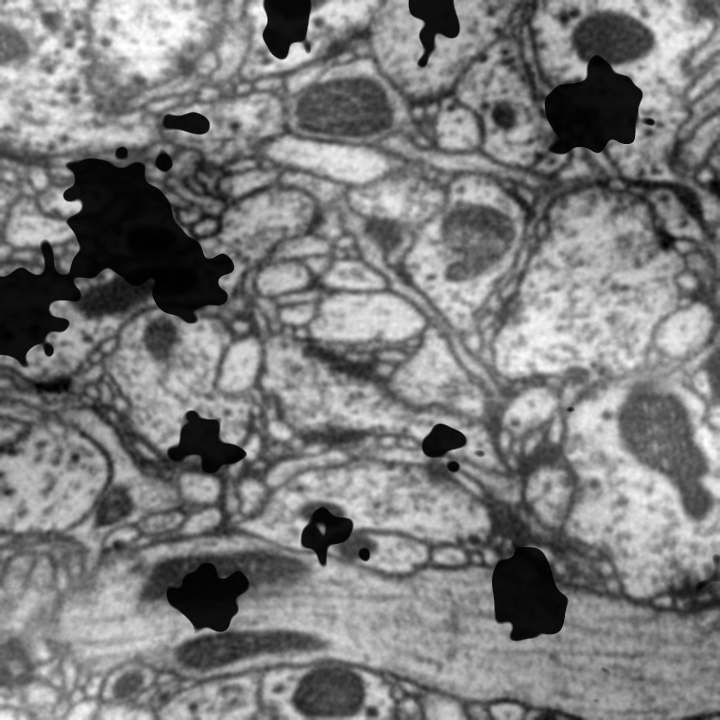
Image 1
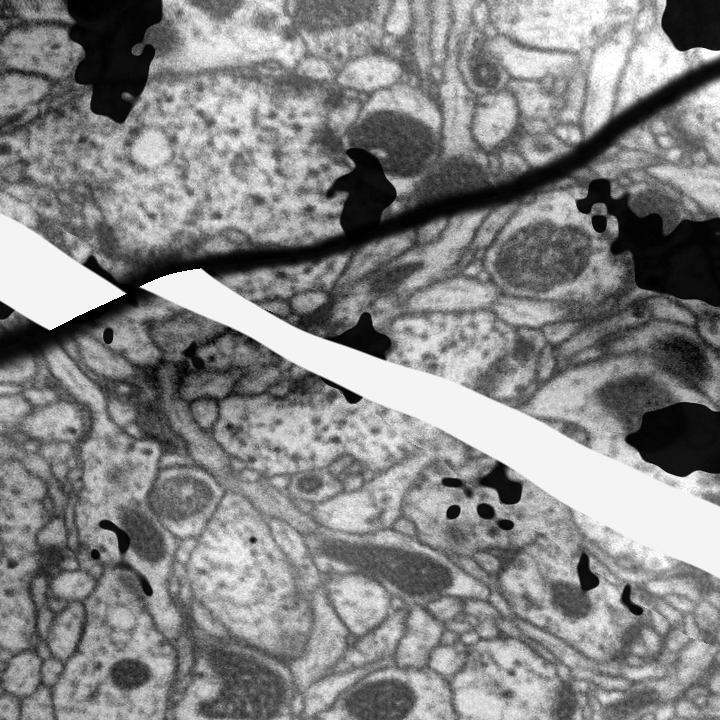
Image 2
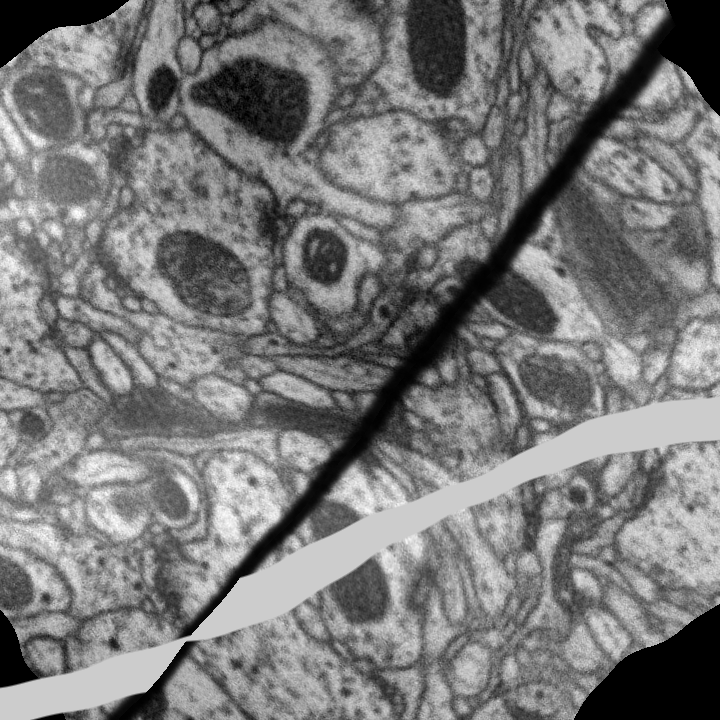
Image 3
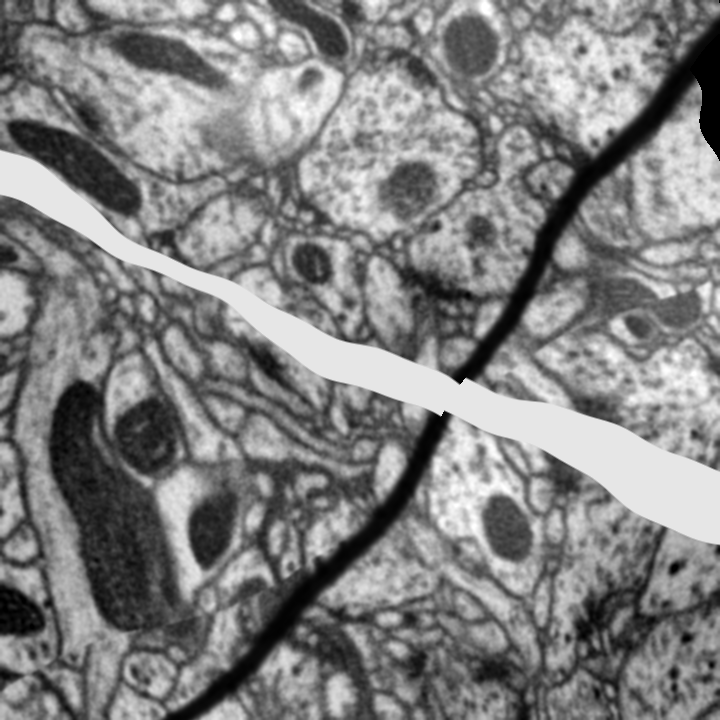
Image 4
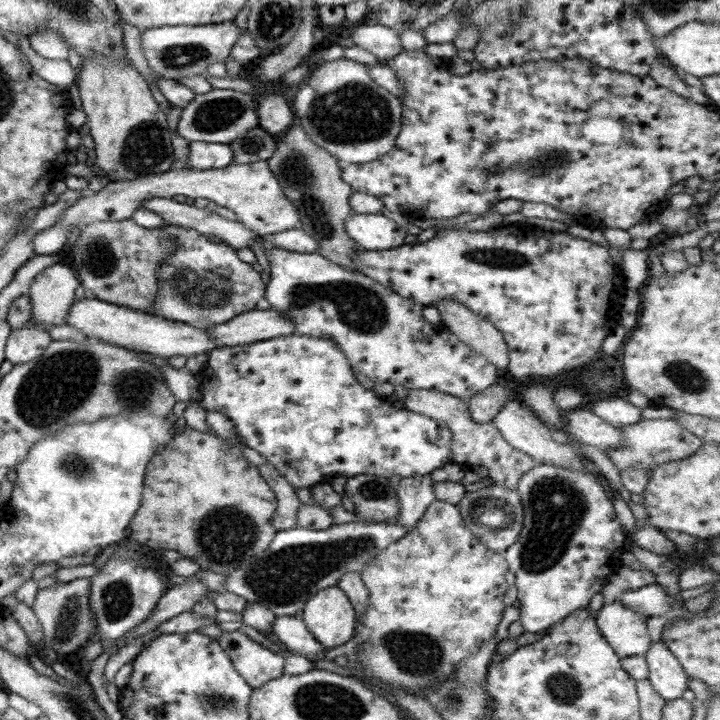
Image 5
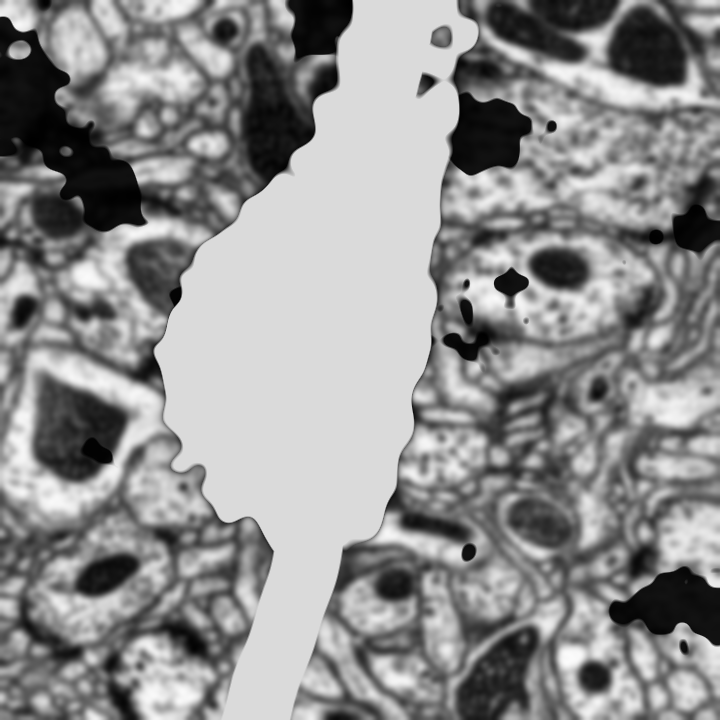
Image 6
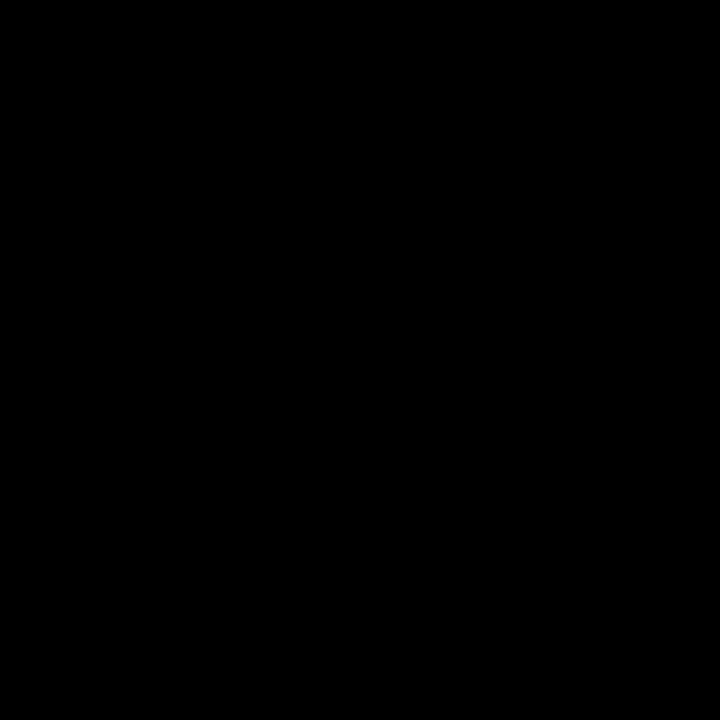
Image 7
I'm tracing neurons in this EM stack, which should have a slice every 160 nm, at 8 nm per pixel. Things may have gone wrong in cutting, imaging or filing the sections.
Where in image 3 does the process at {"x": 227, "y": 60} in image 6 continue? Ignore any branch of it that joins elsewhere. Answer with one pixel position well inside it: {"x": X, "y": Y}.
{"x": 1, "y": 392}

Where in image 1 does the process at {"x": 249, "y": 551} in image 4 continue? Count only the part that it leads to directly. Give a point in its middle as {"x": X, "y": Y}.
{"x": 196, "y": 488}

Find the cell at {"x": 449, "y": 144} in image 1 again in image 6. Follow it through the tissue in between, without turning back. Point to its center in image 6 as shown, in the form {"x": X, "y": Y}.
{"x": 208, "y": 145}

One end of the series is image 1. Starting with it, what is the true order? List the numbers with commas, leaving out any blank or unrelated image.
1, 4, 3, 6, 2, 5

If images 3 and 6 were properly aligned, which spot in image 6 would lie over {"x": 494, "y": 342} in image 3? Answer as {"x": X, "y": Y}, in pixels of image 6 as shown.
{"x": 490, "y": 496}

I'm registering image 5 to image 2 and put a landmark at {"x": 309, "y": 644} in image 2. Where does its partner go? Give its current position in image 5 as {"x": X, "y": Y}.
{"x": 389, "y": 654}

